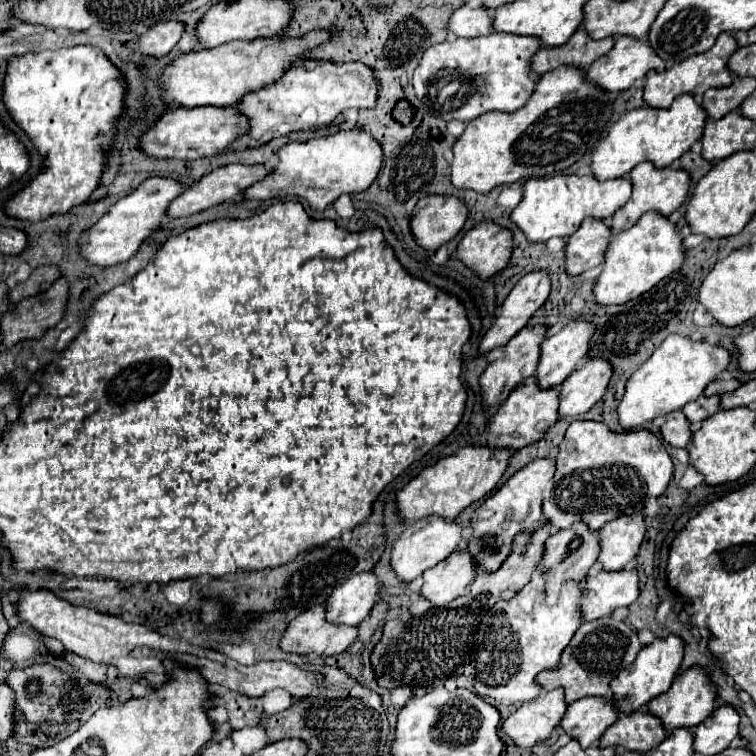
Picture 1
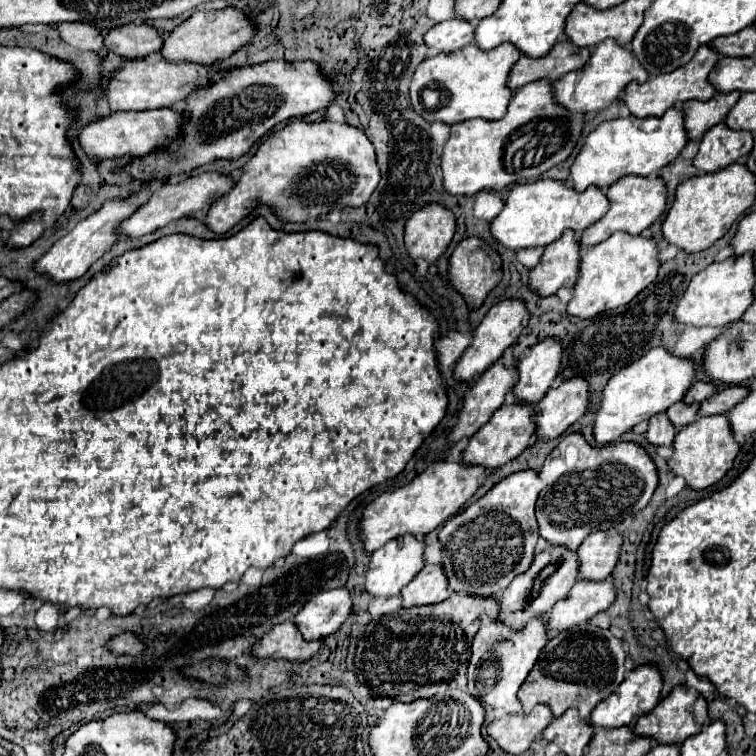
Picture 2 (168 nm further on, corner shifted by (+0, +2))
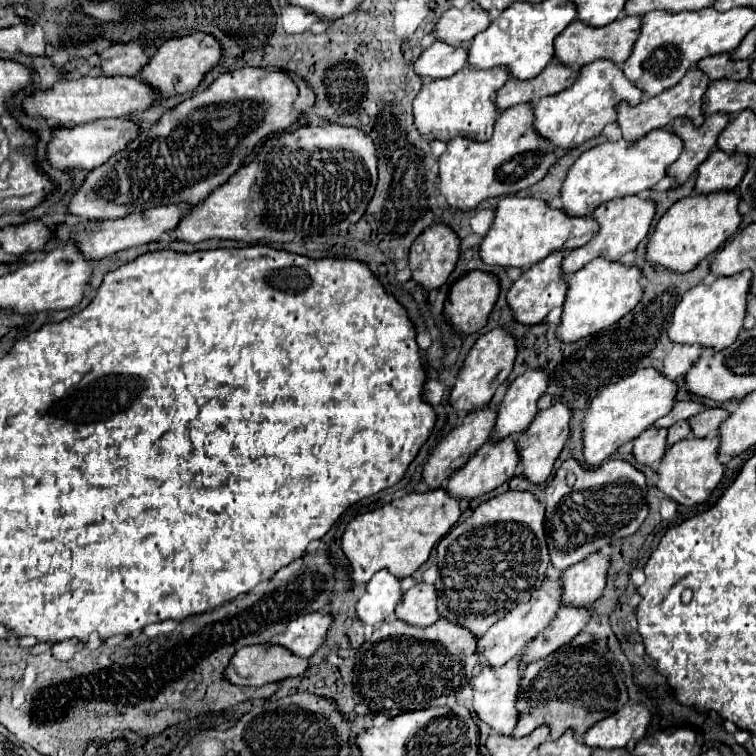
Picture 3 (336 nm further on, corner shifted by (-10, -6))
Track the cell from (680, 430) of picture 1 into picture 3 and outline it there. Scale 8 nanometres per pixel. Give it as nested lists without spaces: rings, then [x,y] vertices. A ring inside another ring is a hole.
[[[648,428],[644,430],[636,440],[634,440],[634,458],[640,464],[654,464],[656,460],[662,460],[666,450],[668,450],[668,442],[666,442],[668,430],[666,428]]]

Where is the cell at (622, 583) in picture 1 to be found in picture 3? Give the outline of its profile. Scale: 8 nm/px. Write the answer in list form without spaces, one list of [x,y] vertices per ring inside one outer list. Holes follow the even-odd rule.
[[[562,606],[556,620],[528,644],[524,650],[524,662],[532,662],[538,658],[544,658],[564,644],[572,642],[576,634],[584,630],[584,626],[590,622],[592,612],[590,608],[578,608],[578,606]]]

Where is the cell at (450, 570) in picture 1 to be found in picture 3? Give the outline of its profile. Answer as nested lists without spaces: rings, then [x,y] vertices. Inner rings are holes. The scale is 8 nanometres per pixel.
[[[418,582],[406,594],[402,604],[396,608],[396,618],[416,626],[428,626],[440,618],[438,614],[438,592],[434,584]]]

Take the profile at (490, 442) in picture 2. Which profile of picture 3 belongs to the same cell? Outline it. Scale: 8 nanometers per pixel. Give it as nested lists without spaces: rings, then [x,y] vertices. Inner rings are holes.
[[[508,436],[508,438],[502,438],[502,440],[496,440],[494,444],[492,442],[486,442],[484,446],[480,446],[480,450],[476,450],[470,460],[466,462],[464,468],[460,468],[456,474],[452,474],[448,478],[448,486],[446,490],[450,492],[450,496],[454,498],[460,498],[460,500],[472,500],[472,498],[478,498],[494,488],[498,488],[500,484],[504,484],[508,478],[512,478],[516,474],[516,468],[520,464],[520,456],[518,456],[518,450],[516,450],[516,440],[514,436]]]

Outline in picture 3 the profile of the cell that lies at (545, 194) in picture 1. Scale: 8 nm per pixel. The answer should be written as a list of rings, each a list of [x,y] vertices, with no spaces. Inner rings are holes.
[[[504,196],[498,202],[494,224],[480,244],[480,256],[486,264],[530,268],[554,250],[572,250],[584,246],[598,234],[598,222],[592,216],[568,216],[540,198]]]

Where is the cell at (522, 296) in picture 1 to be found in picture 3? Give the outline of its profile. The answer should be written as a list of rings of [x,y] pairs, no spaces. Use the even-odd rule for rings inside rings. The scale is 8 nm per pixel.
[[[502,326],[482,334],[476,340],[476,344],[472,346],[468,358],[464,360],[464,366],[458,372],[456,384],[454,384],[452,394],[450,394],[450,404],[458,412],[470,412],[474,408],[482,408],[482,406],[486,406],[492,400],[496,388],[512,372],[512,366],[514,366],[514,360],[516,360],[516,354],[518,354],[518,346],[516,344],[518,344],[516,336],[510,330],[502,328]]]

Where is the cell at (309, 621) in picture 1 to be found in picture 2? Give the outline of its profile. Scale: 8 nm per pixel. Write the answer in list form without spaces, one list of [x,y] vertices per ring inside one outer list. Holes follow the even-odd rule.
[[[288,620],[266,632],[266,636],[262,636],[262,640],[250,650],[250,654],[256,660],[282,658],[290,662],[302,662],[312,658],[320,650],[320,646],[322,640],[306,642],[298,632],[298,628],[294,626],[294,622]]]

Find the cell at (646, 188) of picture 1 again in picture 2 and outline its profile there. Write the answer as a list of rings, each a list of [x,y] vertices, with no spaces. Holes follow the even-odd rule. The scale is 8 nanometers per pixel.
[[[626,176],[618,182],[614,182],[608,190],[606,190],[606,198],[610,202],[610,210],[606,212],[606,216],[602,216],[596,224],[592,224],[590,228],[586,228],[580,234],[580,246],[594,246],[602,240],[606,240],[608,236],[612,236],[614,232],[626,232],[632,236],[638,236],[642,230],[646,230],[652,222],[660,220],[666,212],[666,186],[658,176],[650,176],[650,178],[642,178],[642,176]]]

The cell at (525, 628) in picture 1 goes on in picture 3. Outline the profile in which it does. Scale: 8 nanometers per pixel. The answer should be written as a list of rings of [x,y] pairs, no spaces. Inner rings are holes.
[[[518,654],[510,662],[500,666],[500,672],[496,672],[494,666],[484,664],[480,674],[472,678],[470,686],[474,688],[474,712],[500,734],[512,734],[512,730],[518,724],[520,712],[516,708],[516,698],[520,692],[520,680],[522,680],[524,668],[526,668],[526,664],[522,660],[522,654]]]

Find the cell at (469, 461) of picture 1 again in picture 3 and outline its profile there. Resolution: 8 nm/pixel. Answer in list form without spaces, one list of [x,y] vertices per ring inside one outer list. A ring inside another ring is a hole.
[[[444,488],[412,492],[378,510],[356,516],[342,536],[342,550],[352,564],[352,582],[368,582],[382,568],[388,568],[398,578],[414,574],[428,560],[434,544],[446,536],[460,516],[460,500],[452,498]]]

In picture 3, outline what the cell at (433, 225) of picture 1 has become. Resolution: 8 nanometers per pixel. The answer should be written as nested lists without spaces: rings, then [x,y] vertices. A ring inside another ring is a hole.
[[[444,222],[428,226],[410,248],[412,280],[424,290],[440,288],[454,270],[460,254],[458,234]]]

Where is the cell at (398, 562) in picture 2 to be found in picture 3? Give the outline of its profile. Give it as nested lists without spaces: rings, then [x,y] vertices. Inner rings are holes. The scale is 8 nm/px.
[[[378,570],[366,584],[366,594],[360,596],[356,616],[364,624],[380,624],[394,614],[396,604],[402,602],[402,578],[396,578],[388,570]]]

